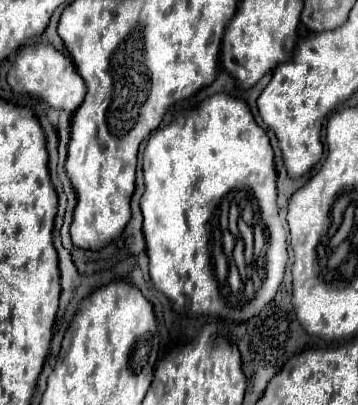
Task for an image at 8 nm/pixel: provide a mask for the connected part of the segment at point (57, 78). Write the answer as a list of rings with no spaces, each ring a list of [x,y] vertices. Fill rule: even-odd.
[[[33,44],[33,46],[21,48],[17,52],[15,64],[7,74],[7,82],[15,92],[35,94],[43,98],[49,106],[65,112],[75,112],[81,106],[85,96],[85,82],[75,70],[73,62],[65,54],[55,50],[51,44]]]

